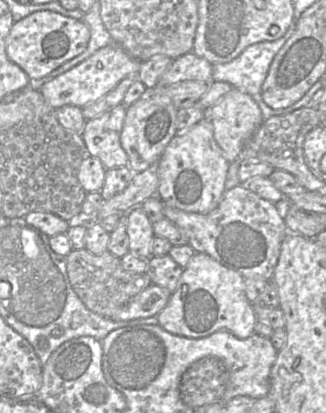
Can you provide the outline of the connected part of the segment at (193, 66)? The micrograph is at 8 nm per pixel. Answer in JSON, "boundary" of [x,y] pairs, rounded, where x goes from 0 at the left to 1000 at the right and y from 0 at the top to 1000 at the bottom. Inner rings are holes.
{"boundary":[[[583,126],[531,145],[491,184],[479,211],[509,211],[564,196],[650,199],[653,155]]]}

